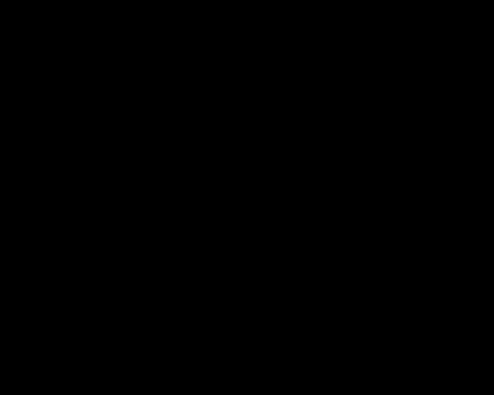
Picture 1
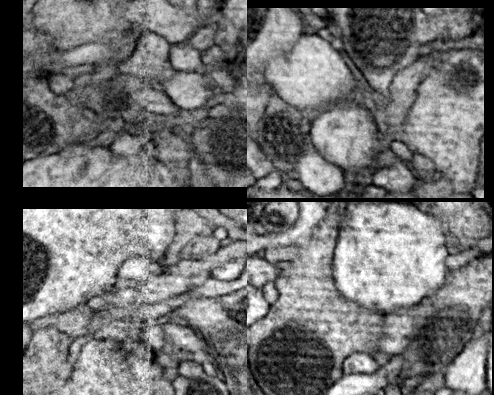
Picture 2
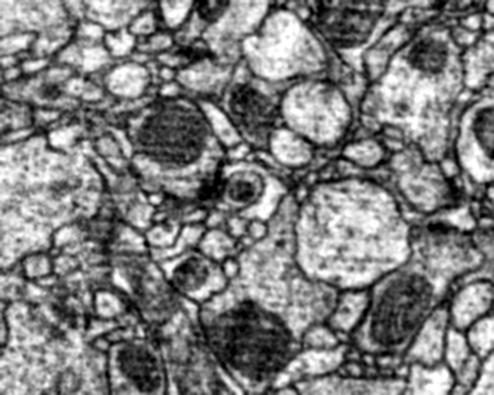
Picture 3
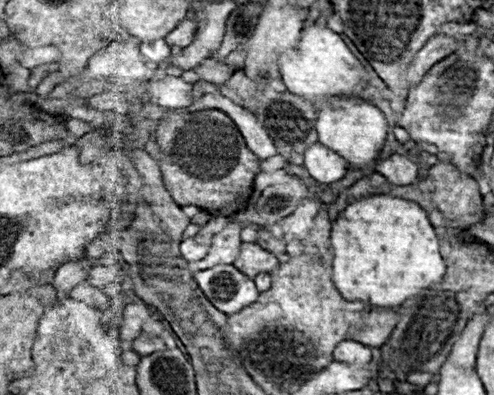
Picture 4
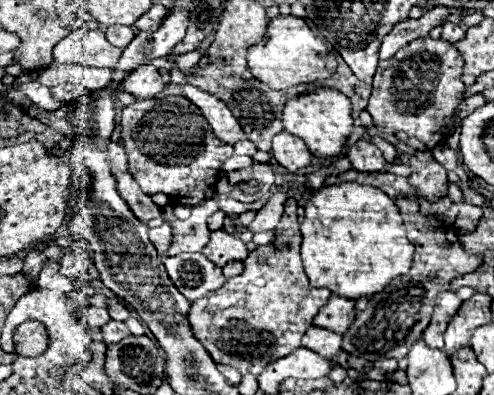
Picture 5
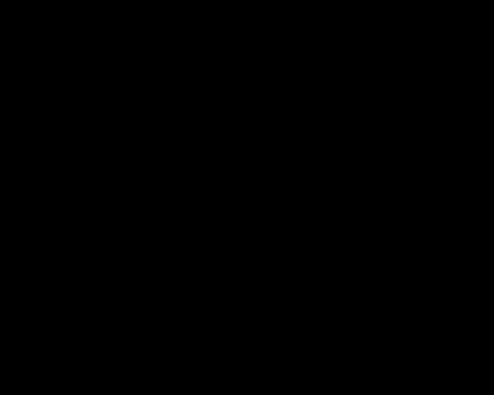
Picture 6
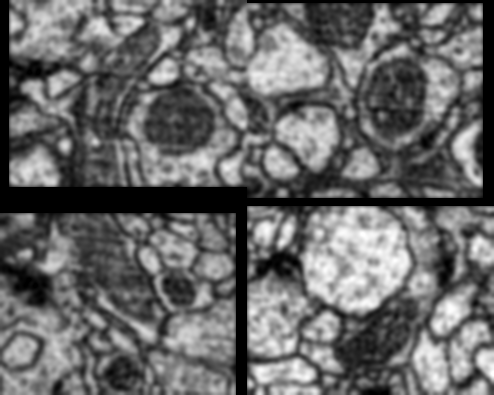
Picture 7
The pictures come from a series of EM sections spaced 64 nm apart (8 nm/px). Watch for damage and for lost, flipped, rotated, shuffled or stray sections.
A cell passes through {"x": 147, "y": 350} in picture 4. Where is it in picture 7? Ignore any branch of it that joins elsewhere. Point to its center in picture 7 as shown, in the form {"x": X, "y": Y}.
{"x": 99, "y": 344}

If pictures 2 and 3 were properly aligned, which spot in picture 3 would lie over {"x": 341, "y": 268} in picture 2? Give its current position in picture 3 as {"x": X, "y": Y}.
{"x": 301, "y": 243}

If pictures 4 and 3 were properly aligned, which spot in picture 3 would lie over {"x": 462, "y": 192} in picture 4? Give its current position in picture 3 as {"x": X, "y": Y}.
{"x": 429, "y": 176}

